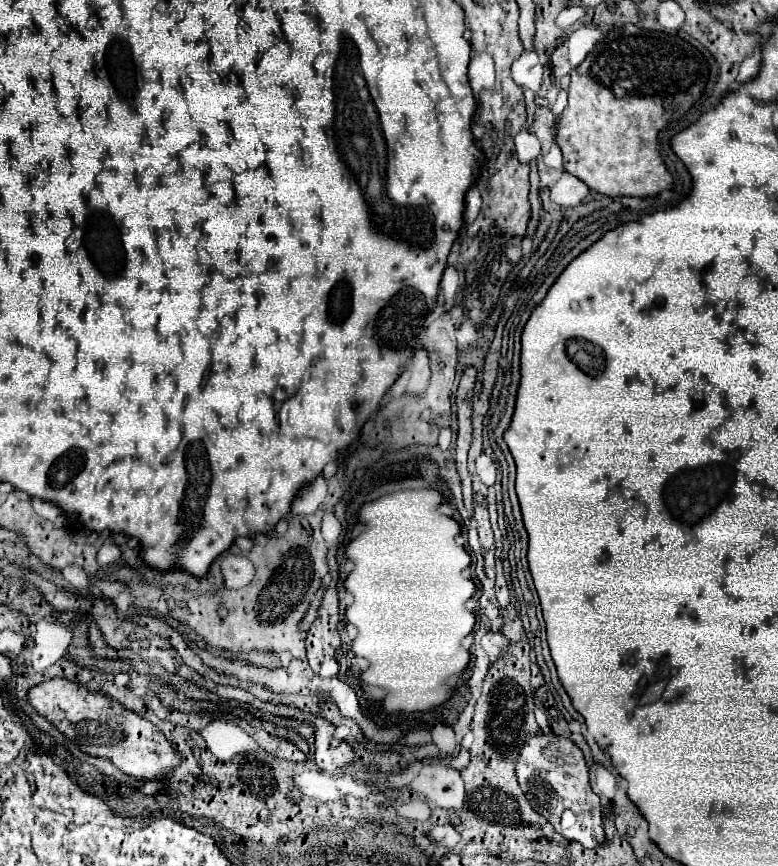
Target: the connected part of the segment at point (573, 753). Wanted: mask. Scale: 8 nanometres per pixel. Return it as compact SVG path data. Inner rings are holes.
M557 735L529 737L517 761L517 779L533 809L541 813L557 833L567 839L579 841L587 849L595 849L607 843L599 797L591 791L589 783L589 767L583 759L581 749L569 739Z

